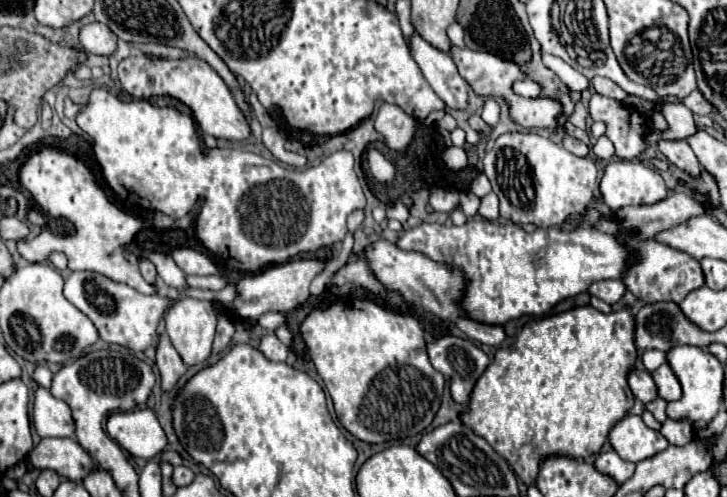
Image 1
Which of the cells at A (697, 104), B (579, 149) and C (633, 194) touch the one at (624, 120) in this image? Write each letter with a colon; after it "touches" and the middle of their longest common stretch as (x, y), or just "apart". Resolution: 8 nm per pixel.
A: apart
B: apart
C: touches (626, 159)

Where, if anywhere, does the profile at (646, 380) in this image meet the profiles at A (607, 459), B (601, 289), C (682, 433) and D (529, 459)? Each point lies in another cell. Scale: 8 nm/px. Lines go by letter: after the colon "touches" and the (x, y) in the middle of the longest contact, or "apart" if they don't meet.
A: apart
B: apart
C: apart
D: touches (628, 384)

